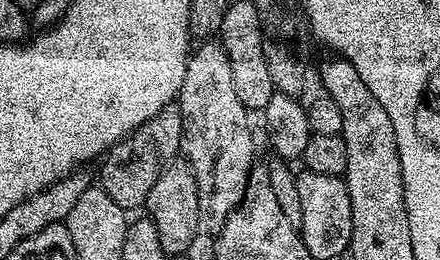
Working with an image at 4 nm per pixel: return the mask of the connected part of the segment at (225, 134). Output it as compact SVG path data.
M203 40L192 49L185 70L185 80L179 89L177 109L183 117L182 157L191 165L197 180L197 208L199 209L200 235L217 236L223 231L225 220L243 200L247 184L251 180L251 167L256 161L255 142L251 139L251 126L247 123L249 111L241 104L237 88L233 88L233 72L229 68L229 56L225 56L223 43Z

